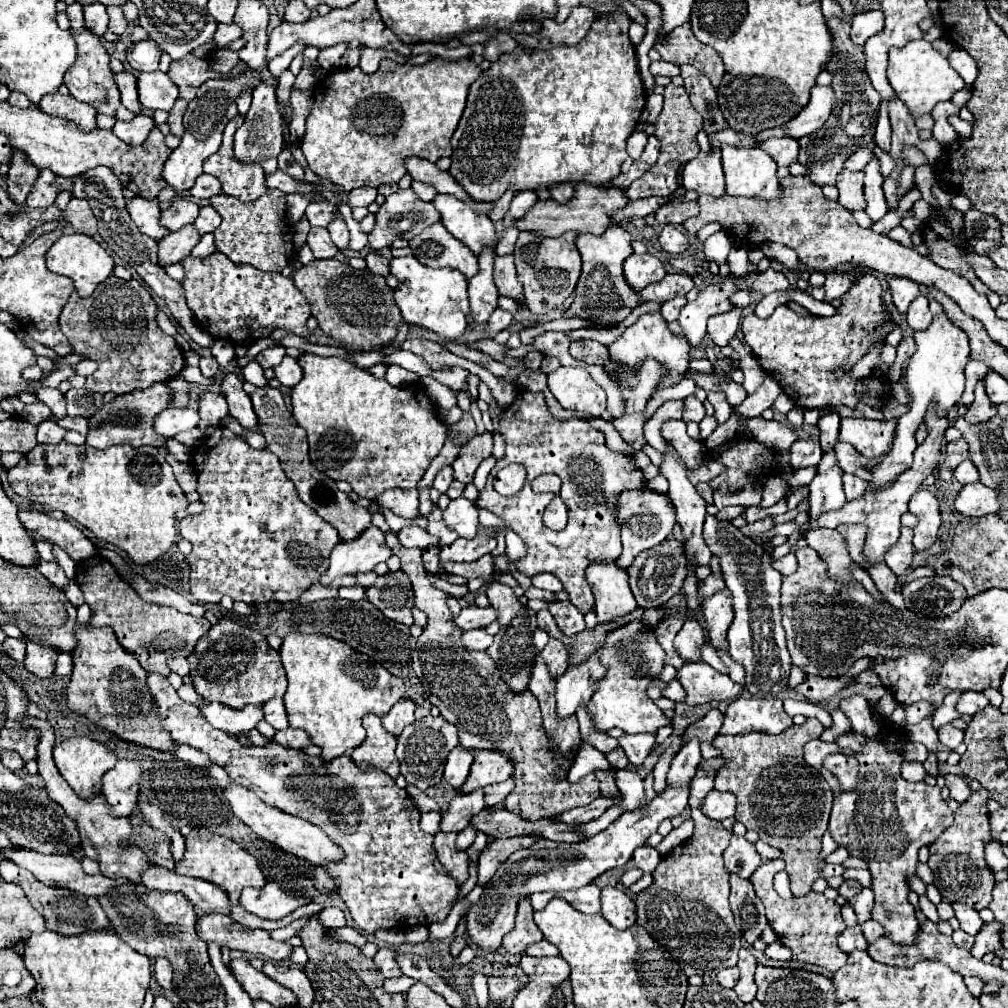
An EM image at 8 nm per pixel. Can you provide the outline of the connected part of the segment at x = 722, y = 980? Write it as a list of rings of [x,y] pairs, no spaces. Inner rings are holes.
[[[729,967],[729,969],[723,969],[717,973],[719,977],[719,985],[721,987],[727,987],[727,989],[733,989],[735,983],[739,981],[739,969],[737,967]]]

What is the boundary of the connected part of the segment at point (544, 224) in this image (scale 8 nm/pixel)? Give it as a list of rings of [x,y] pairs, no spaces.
[[[579,183],[575,187],[575,193],[571,197],[569,203],[557,203],[553,199],[549,201],[539,201],[533,205],[533,209],[529,209],[521,219],[515,221],[519,231],[535,231],[543,237],[559,237],[567,231],[575,231],[575,233],[593,233],[593,235],[601,235],[607,225],[611,223],[609,219],[609,211],[621,209],[629,203],[629,199],[625,197],[625,191],[621,189],[601,189],[589,183]]]

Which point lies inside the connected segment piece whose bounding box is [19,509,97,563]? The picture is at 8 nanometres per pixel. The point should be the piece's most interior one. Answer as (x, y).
(71, 539)

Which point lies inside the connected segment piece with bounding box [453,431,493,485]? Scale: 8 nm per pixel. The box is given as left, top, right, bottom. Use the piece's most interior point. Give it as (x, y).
(479, 447)

